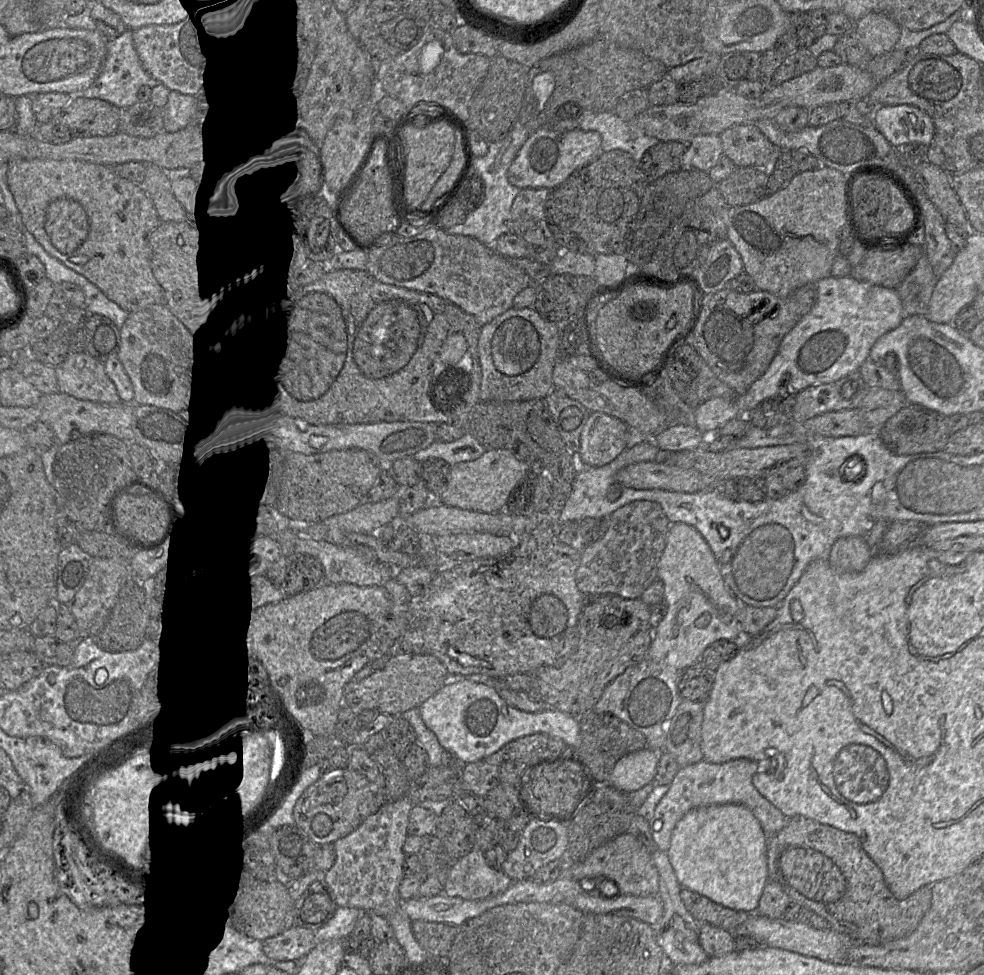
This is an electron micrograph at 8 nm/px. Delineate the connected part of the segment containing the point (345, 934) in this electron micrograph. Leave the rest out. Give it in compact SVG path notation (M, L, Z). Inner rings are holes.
M338 907L333 918L323 927L318 929L315 933L316 944L327 940L344 940L350 937L356 922L363 915L368 914L361 909L357 908L343 908Z

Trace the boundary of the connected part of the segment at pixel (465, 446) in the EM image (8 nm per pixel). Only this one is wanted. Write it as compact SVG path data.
M467 432L452 442L436 439L429 447L416 453L413 458L419 464L427 463L428 459L442 459L453 467L480 458L486 450L470 432Z

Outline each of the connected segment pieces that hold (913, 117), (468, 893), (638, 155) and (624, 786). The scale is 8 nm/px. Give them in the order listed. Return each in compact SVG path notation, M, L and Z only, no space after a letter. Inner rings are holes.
M916 104L884 106L872 115L873 126L894 146L930 145L935 124L928 111Z
M475 848L451 866L443 893L469 901L484 900L504 892L511 883L503 871L491 869L484 853Z
M585 111L577 121L579 122L579 129L597 132L601 135L604 152L623 150L630 153L637 162L641 161L651 147L661 142L659 139L645 134L634 122L624 121L614 111Z
M645 748L622 757L615 765L614 769L612 770L608 782L603 784L610 784L613 787L622 790L622 791L635 791L646 784L653 781L657 764L659 761L659 753L658 751L654 751L649 748Z

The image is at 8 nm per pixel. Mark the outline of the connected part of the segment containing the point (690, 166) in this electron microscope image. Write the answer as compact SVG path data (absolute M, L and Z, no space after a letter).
M703 135L688 143L682 158L682 169L709 172L724 155L719 135Z

